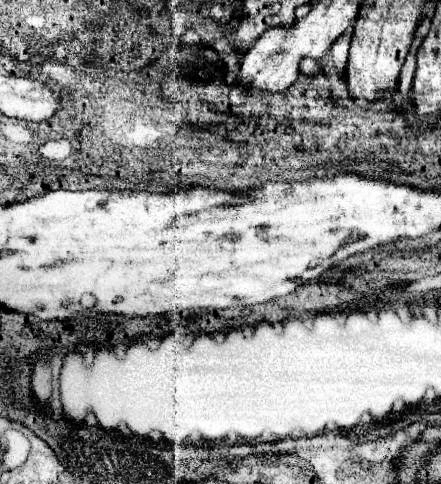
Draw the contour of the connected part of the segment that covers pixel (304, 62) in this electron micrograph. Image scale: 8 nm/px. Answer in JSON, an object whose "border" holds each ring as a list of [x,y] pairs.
{"border":[[[303,58],[301,60],[300,70],[306,74],[306,76],[310,76],[310,78],[314,78],[316,74],[323,74],[322,67],[316,60],[312,60],[311,58]]]}

